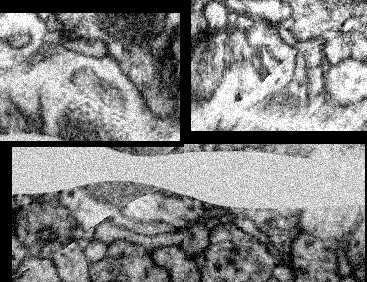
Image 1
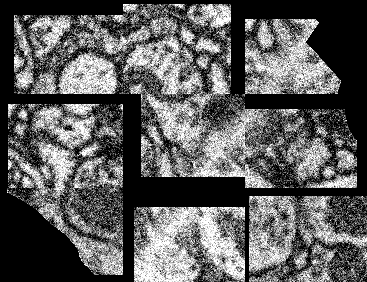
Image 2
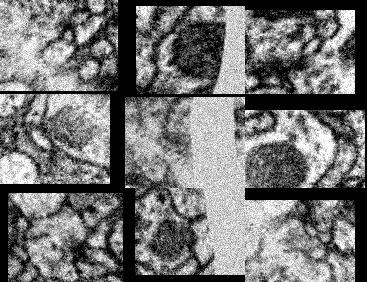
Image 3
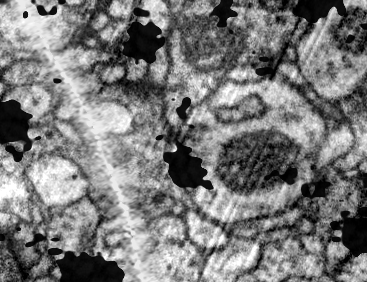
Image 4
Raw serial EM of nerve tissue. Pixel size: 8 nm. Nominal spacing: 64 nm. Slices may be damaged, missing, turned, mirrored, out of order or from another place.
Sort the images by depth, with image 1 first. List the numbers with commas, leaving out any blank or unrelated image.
1, 4, 3, 2

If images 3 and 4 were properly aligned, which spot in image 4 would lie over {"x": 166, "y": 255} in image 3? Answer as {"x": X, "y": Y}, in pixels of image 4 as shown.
{"x": 179, "y": 281}

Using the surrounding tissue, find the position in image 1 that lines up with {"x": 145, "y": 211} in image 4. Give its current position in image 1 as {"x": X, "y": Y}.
{"x": 247, "y": 219}

